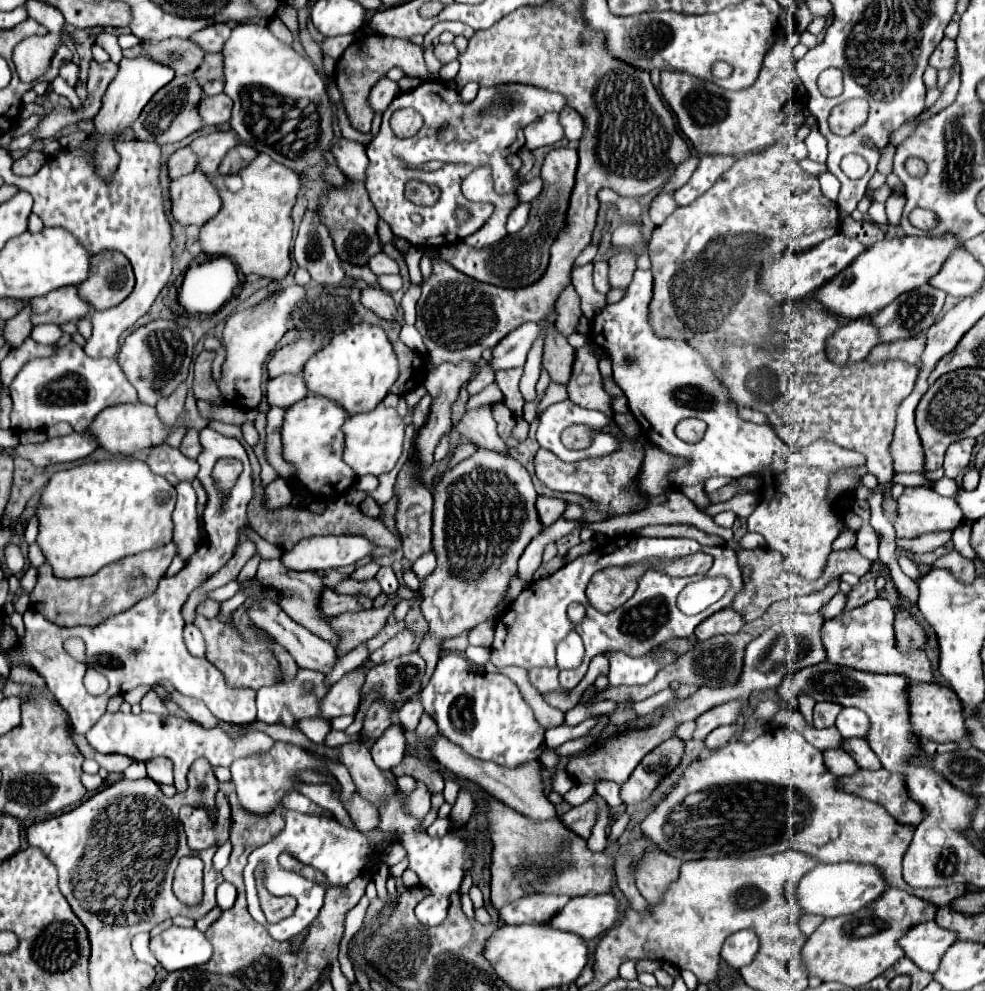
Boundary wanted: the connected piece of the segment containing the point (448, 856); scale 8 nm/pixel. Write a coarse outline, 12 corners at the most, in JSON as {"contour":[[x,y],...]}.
{"contour":[[396,791],[380,801],[376,831],[406,847],[432,891],[416,907],[428,927],[446,919],[448,895],[474,863],[476,843],[428,837]]}

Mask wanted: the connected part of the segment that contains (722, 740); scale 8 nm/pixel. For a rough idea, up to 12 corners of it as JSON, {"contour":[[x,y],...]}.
{"contour":[[736,725],[716,727],[706,739],[710,751],[736,737]]}

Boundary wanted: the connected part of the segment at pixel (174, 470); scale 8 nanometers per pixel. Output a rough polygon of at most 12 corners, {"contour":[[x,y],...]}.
{"contour":[[168,445],[148,449],[152,473],[176,485],[192,481],[198,463]]}

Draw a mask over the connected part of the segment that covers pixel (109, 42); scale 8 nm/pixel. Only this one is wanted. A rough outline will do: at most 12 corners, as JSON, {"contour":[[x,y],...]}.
{"contour":[[102,31],[104,51],[110,61],[120,63],[124,55],[116,41],[116,35]]}

